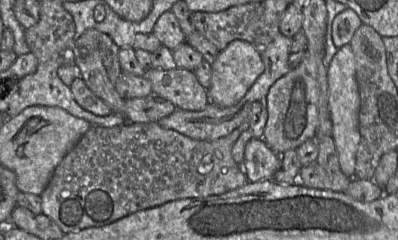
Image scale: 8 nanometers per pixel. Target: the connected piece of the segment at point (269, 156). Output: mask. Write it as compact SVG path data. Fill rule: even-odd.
M250 139L244 150L242 168L249 182L271 180L281 167L281 155L271 150L263 139Z

